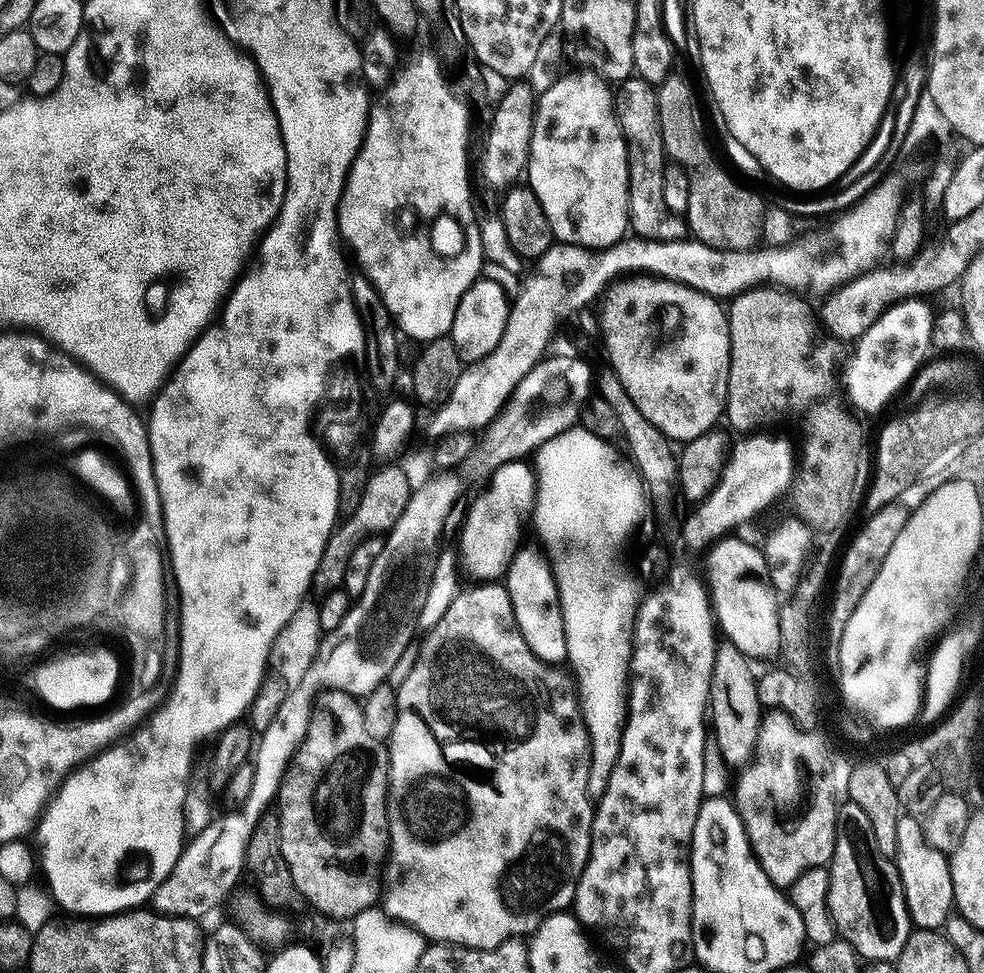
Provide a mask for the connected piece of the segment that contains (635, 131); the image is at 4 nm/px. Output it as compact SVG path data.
M633 74L619 81L614 92L614 103L616 120L620 123L628 151L628 222L631 231L642 240L685 239L689 235L685 217L672 212L666 202L662 202L666 157L658 122L656 88Z

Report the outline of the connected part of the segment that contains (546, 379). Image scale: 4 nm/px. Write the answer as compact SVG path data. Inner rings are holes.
M545 355L536 363L534 370L518 382L504 405L504 411L496 415L483 433L484 446L481 450L479 447L478 456L480 452L480 464L485 470L527 457L550 442L550 438L562 434L567 428L577 427L581 411L594 392L594 371L586 361L576 356L552 355Z

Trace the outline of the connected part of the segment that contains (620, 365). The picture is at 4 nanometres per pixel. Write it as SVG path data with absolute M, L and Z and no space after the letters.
M633 274L615 280L609 284L604 292L602 299L598 304L598 315L600 322L599 335L604 338L604 352L608 355L607 362L611 370L615 372L618 381L622 382L625 392L633 400L634 405L642 412L647 421L652 422L654 426L661 431L671 442L687 442L694 440L713 431L716 424L725 415L728 406L728 383L730 382L730 326L728 325L728 313L725 305L715 296L707 296L698 290L694 290L685 284L679 284L673 280L667 280L661 276L649 276L647 274Z

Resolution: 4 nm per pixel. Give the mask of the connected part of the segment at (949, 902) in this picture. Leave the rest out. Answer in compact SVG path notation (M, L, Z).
M902 814L898 818L898 850L894 859L902 878L906 906L913 925L916 928L943 929L956 906L954 882L950 878L950 860L930 843L923 823L917 817Z

